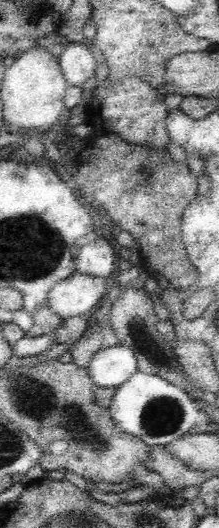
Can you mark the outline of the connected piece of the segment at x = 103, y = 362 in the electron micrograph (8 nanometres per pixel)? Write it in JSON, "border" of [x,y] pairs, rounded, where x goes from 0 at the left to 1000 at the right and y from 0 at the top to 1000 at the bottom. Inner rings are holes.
{"border":[[[530,652],[438,665],[397,701],[425,727],[539,733],[626,701],[626,680],[603,659]]]}

